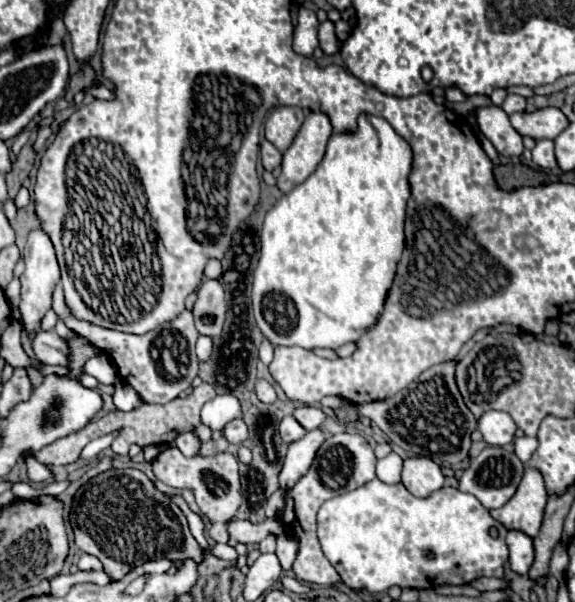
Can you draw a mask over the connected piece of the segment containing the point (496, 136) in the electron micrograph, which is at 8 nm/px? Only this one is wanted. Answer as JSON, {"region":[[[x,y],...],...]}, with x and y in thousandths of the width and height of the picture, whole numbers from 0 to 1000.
{"region":[[[843,176],[830,179],[826,186],[833,216],[857,236],[864,252],[878,259],[903,259],[910,252],[910,229],[889,209],[885,193],[868,176]]]}

